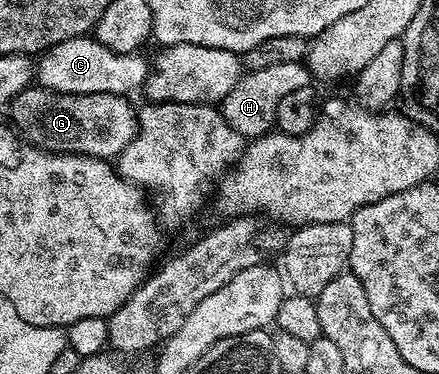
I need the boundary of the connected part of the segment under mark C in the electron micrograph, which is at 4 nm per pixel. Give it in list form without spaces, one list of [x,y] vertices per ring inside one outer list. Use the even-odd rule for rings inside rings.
[[[94,35],[69,38],[48,48],[37,60],[38,87],[60,94],[117,94],[127,96],[147,83],[149,60],[139,52],[117,54]]]

